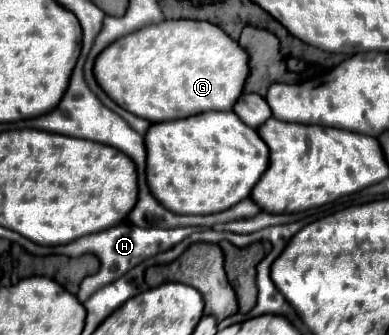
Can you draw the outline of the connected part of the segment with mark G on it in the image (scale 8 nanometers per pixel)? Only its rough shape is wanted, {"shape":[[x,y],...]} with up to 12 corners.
{"shape":[[165,20],[107,46],[101,88],[149,122],[233,110],[247,52]]}

